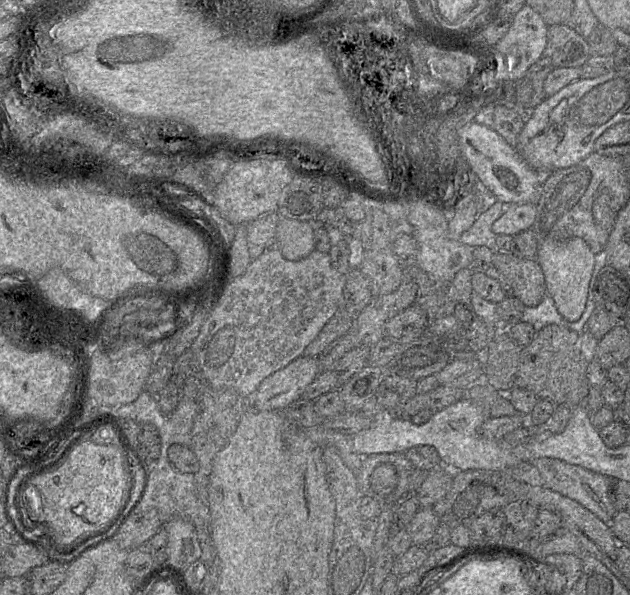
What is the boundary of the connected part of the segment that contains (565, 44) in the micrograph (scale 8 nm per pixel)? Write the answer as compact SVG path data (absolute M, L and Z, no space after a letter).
M565 24L548 27L544 57L551 60L554 68L581 67L590 58L585 38Z

